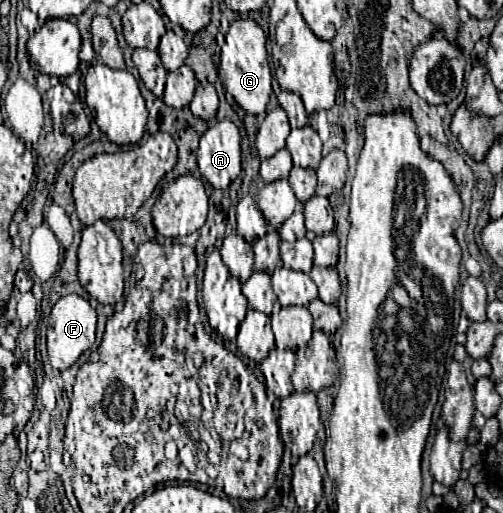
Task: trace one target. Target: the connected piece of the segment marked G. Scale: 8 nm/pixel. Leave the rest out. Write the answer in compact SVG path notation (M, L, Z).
M237 19L229 33L225 35L225 45L221 49L221 75L225 81L227 91L233 95L233 99L251 115L265 113L265 107L269 103L269 97L273 93L271 89L271 67L267 59L265 49L265 33L253 19Z

